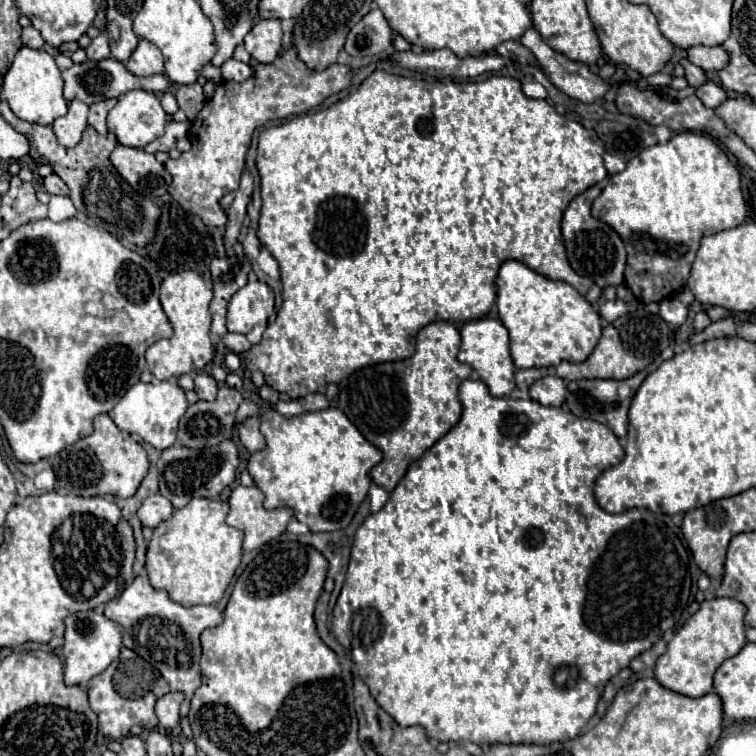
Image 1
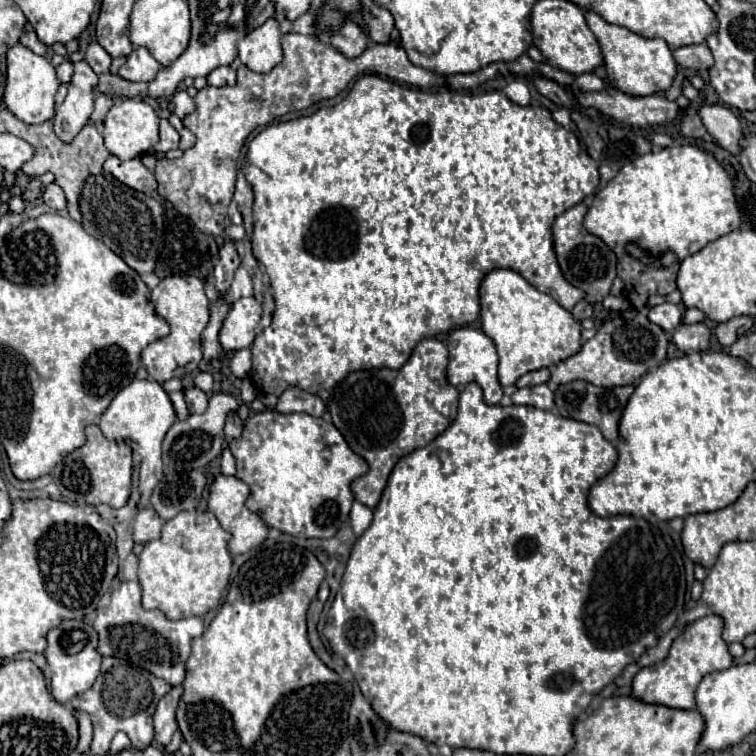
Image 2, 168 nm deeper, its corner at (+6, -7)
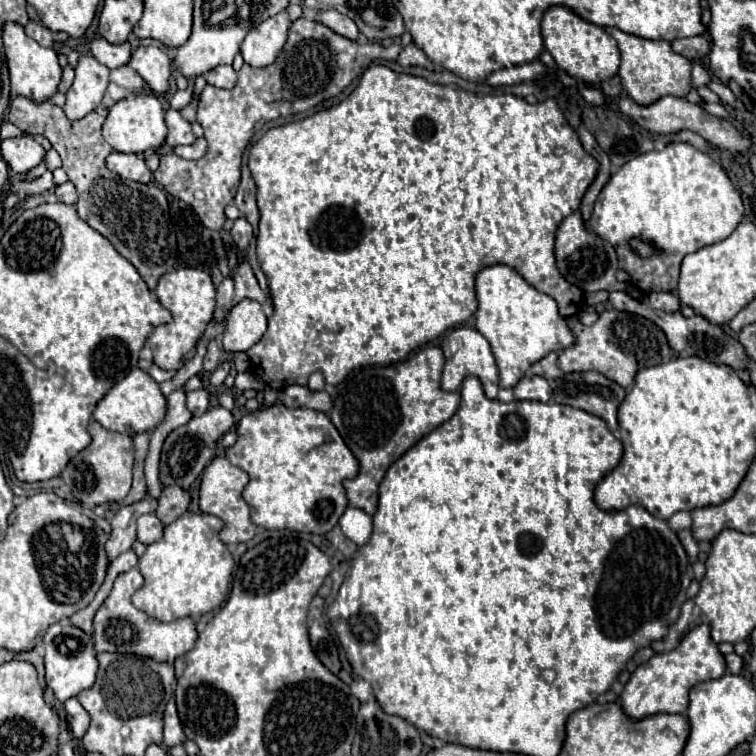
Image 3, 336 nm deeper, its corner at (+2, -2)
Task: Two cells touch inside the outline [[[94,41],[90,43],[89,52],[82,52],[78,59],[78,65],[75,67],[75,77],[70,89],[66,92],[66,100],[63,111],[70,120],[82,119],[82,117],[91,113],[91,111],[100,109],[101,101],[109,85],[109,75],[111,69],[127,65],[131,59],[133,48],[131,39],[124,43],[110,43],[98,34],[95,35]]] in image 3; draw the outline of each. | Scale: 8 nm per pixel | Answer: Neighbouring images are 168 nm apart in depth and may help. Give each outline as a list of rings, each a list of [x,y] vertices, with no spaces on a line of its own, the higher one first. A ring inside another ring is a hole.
[[[98,34],[95,35],[95,38],[90,43],[88,51],[99,63],[106,65],[108,69],[116,69],[116,67],[128,64],[133,53],[132,45],[130,45],[131,39],[124,43],[110,43]]]
[[[82,52],[75,67],[75,77],[66,92],[63,111],[70,120],[82,119],[91,111],[100,109],[109,85],[111,69],[102,65],[90,52]]]

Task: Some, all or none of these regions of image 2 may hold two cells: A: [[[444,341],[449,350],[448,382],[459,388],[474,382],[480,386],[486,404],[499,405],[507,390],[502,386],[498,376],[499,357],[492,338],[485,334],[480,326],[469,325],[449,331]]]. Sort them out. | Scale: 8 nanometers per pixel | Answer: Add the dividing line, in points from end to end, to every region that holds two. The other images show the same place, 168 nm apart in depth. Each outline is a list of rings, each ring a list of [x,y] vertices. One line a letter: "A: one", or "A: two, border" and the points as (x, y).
A: one

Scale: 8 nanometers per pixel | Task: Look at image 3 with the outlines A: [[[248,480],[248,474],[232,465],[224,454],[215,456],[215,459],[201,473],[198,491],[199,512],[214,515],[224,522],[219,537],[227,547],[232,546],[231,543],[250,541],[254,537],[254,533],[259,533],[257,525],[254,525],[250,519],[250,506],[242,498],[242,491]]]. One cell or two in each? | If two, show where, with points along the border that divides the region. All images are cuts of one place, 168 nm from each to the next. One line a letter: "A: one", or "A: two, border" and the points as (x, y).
A: one

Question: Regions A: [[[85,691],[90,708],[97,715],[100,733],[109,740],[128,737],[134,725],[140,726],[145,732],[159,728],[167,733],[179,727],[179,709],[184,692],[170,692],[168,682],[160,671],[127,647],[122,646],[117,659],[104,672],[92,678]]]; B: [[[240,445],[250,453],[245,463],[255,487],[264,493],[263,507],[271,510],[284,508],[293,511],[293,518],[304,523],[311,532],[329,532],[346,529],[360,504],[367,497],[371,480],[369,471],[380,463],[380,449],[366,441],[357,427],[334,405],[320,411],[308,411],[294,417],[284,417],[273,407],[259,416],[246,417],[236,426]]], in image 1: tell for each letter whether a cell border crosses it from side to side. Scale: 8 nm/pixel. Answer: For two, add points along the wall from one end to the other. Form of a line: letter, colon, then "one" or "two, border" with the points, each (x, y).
A: two, border (169, 692), (163, 694), (155, 702), (154, 714), (157, 719), (157, 727)
B: two, border (259, 415), (258, 427), (263, 437), (264, 445), (261, 449), (255, 450), (250, 454)

